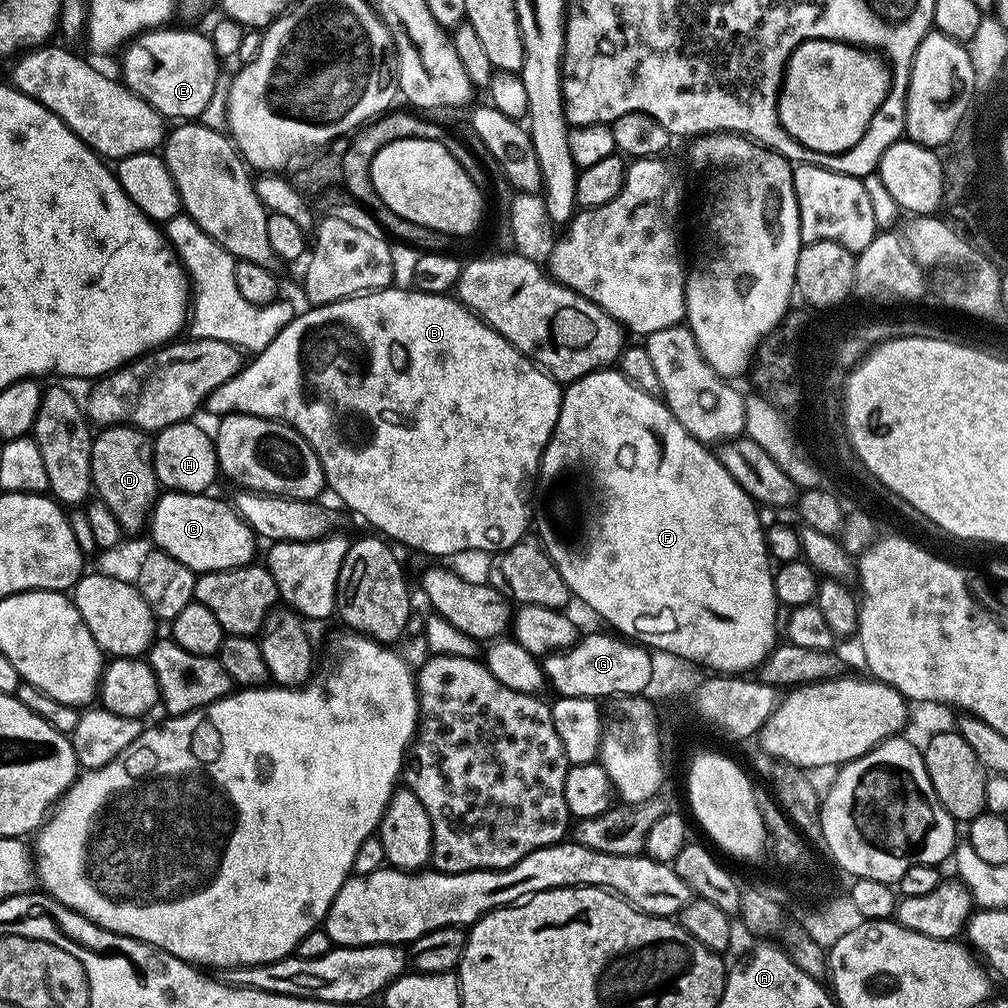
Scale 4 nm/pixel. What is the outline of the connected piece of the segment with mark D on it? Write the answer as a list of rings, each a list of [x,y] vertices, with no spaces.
[[[126,424],[101,427],[92,441],[92,487],[110,514],[118,518],[125,533],[136,532],[143,524],[145,527],[150,509],[158,499],[152,446],[149,433]]]

